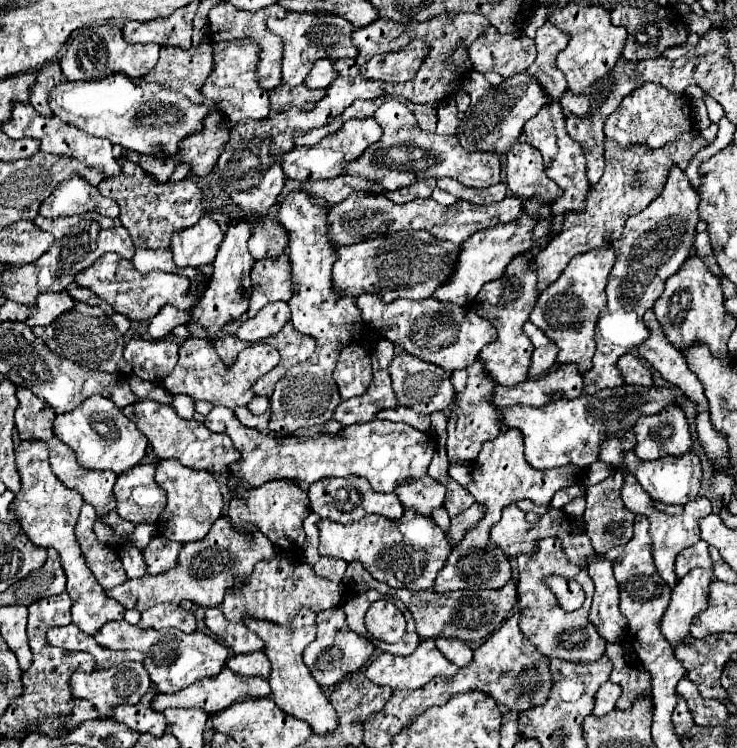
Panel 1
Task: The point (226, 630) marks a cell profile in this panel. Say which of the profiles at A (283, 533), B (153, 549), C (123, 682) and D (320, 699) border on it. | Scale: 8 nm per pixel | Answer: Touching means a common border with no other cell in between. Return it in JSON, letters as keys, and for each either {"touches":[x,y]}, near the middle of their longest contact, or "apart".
{"A":"apart","B":"apart","C":"apart","D":{"touches":[254,632]}}

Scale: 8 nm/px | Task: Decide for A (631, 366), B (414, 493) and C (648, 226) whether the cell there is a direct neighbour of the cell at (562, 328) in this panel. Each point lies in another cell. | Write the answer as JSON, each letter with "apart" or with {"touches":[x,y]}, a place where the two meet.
{"A":"apart","B":"apart","C":{"touches":[602,310]}}

